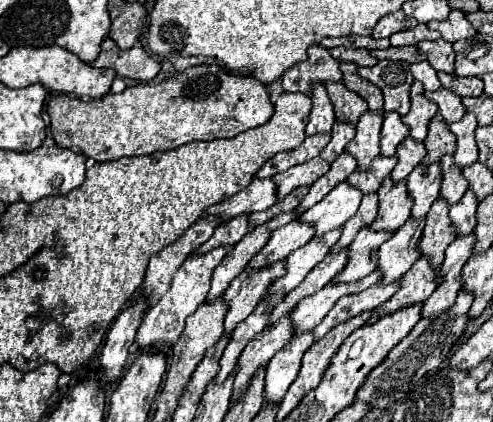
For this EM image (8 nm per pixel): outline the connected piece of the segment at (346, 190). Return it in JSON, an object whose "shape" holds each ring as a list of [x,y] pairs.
{"shape":[[[342,182],[342,184],[334,186],[332,192],[324,196],[324,200],[320,200],[312,208],[308,208],[300,216],[300,222],[312,224],[316,230],[314,236],[322,236],[330,230],[340,228],[358,210],[360,200],[362,200],[362,194],[356,188],[352,188],[350,184]]]}

